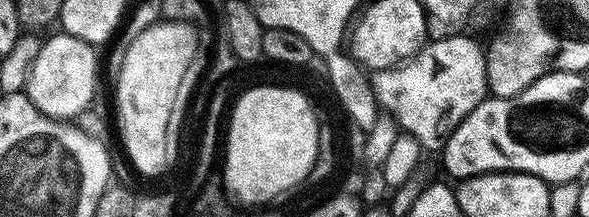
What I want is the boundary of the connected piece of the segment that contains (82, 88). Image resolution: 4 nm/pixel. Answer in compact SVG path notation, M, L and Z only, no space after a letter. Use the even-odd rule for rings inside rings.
M56 34L46 39L39 50L39 58L35 58L33 69L29 72L27 95L31 103L53 120L72 121L74 116L94 103L93 91L97 88L97 56L94 45L83 42L74 36Z

